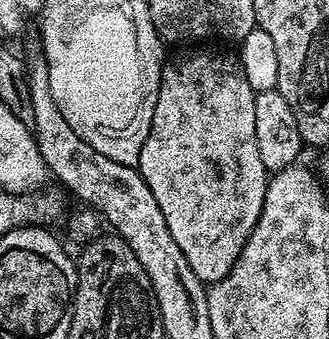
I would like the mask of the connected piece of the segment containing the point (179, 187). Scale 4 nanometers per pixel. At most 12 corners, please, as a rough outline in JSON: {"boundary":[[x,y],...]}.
{"boundary":[[241,63],[162,69],[136,167],[196,278],[224,278],[268,173]]}

